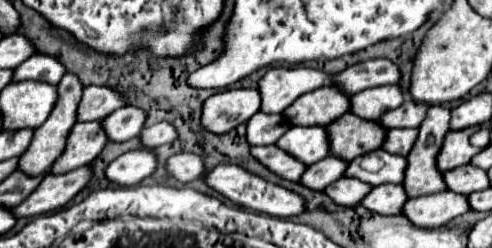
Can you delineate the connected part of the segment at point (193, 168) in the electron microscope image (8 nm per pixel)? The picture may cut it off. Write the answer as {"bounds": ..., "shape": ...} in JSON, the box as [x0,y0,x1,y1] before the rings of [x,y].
{"bounds":[165,154,205,182],"shape":[[[175,154],[167,160],[165,170],[171,178],[175,178],[179,182],[191,182],[201,172],[205,172],[205,166],[197,154]]]}

